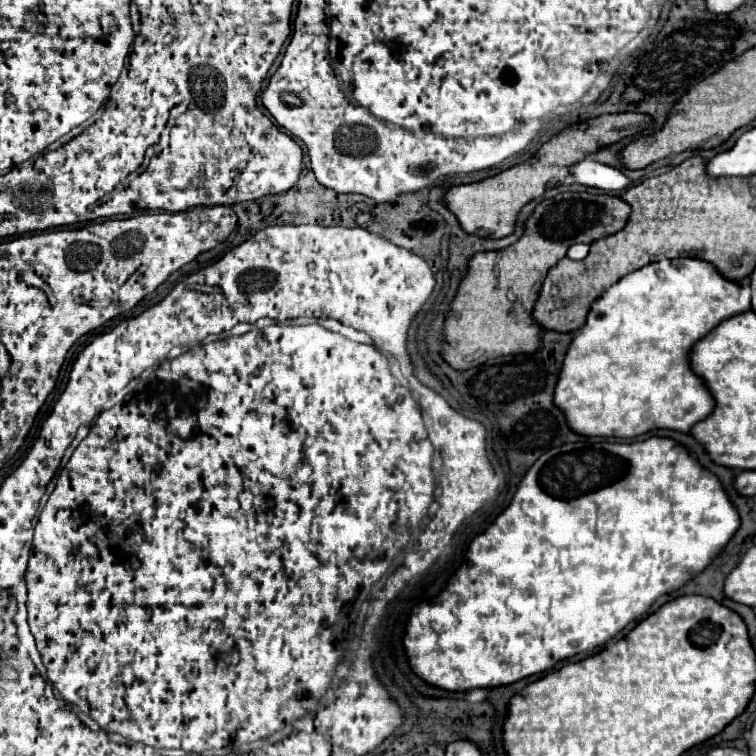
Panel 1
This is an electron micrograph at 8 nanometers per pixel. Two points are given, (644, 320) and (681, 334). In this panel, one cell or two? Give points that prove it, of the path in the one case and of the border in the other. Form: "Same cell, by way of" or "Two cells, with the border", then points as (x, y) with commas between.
Same cell, by way of (663, 320)

